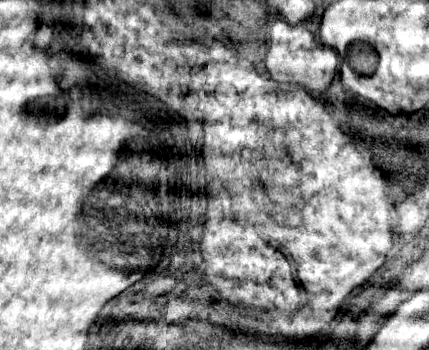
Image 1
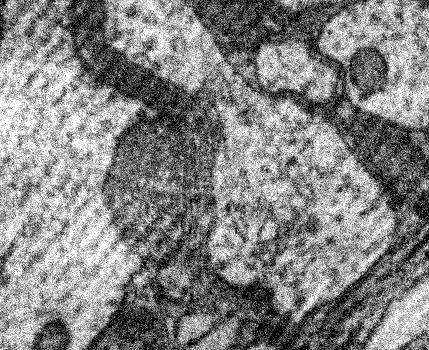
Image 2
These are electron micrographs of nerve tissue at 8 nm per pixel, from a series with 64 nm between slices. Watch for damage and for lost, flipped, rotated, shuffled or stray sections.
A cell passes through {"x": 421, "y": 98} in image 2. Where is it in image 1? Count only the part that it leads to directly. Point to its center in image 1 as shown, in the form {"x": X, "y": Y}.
{"x": 390, "y": 46}

